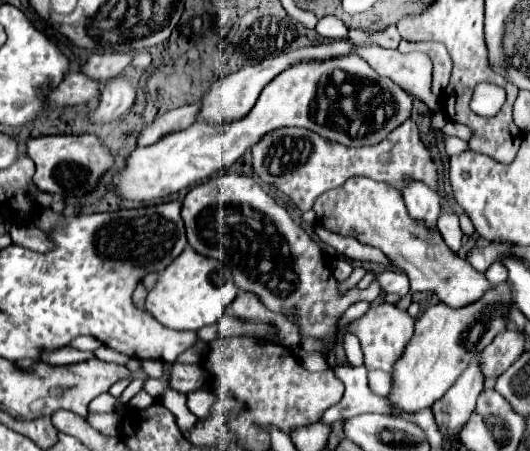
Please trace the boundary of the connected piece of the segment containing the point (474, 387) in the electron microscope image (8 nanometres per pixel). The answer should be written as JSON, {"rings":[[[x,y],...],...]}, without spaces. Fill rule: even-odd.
{"rings":[[[473,361],[453,383],[453,387],[433,405],[435,419],[445,435],[457,435],[469,419],[479,393],[483,391],[485,377],[479,361]]]}

